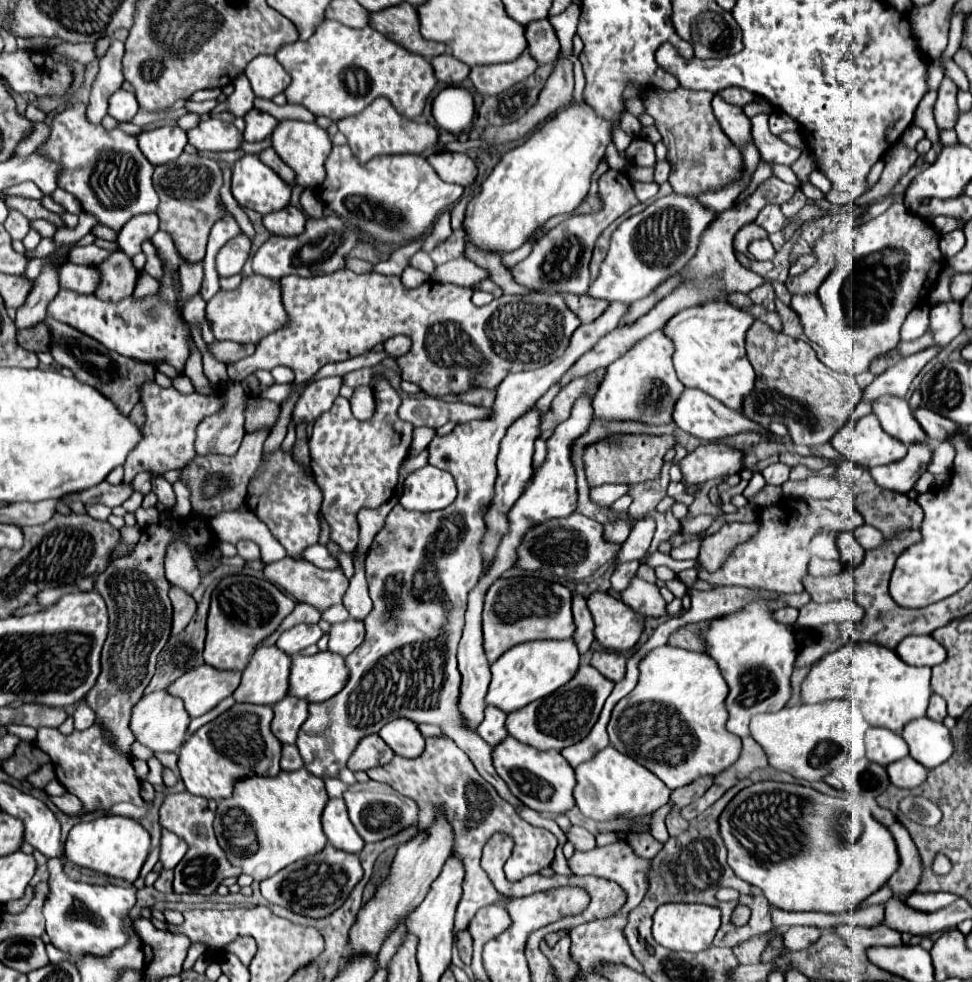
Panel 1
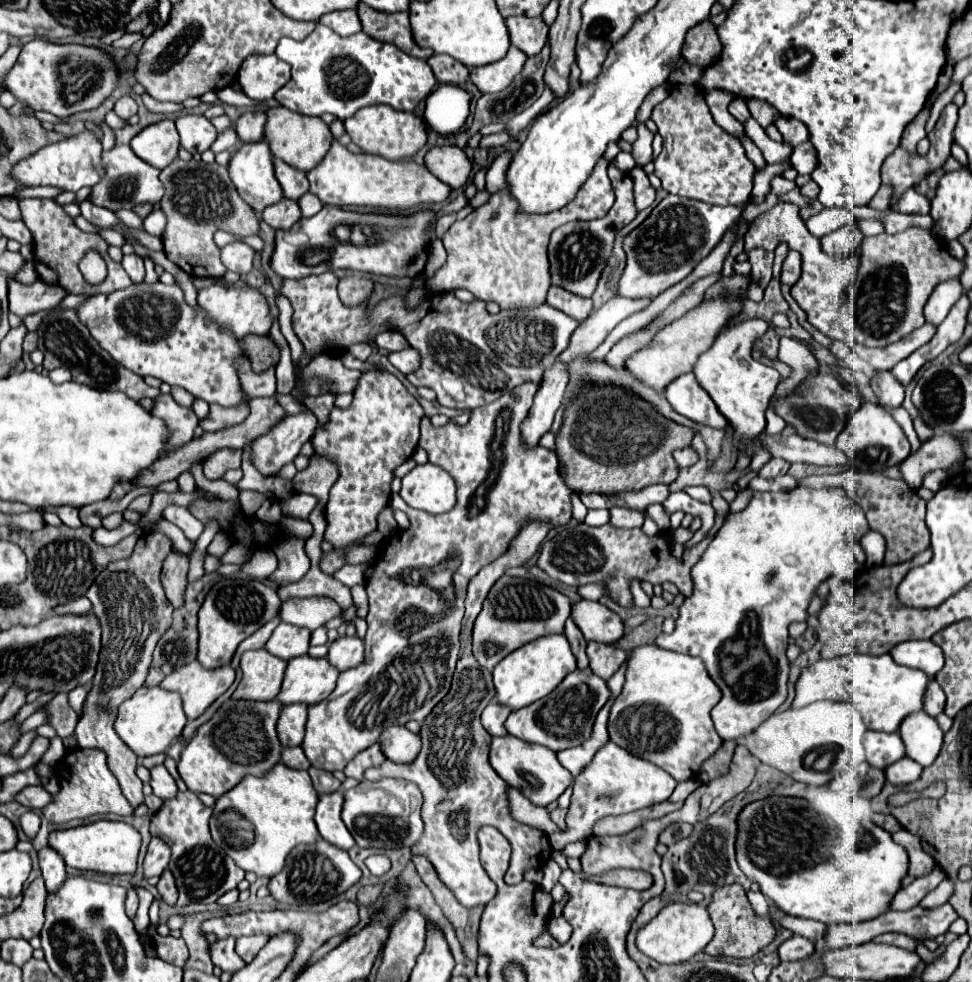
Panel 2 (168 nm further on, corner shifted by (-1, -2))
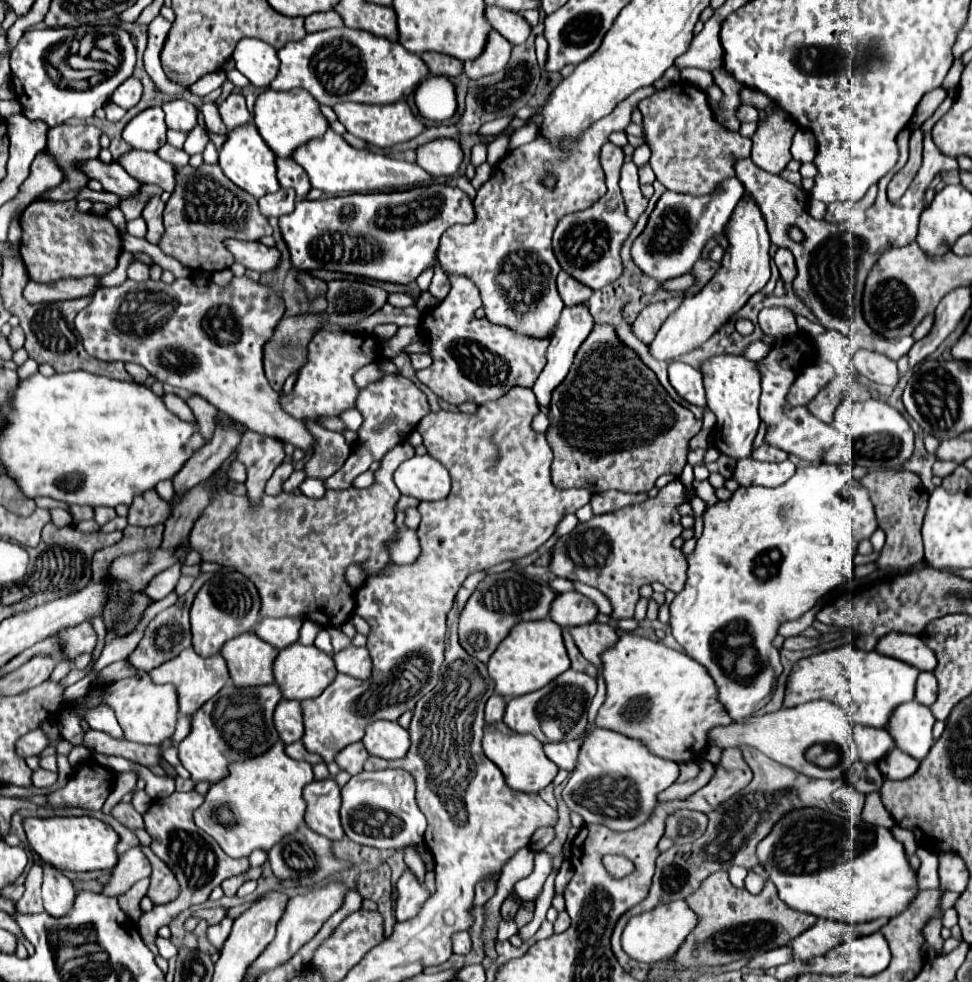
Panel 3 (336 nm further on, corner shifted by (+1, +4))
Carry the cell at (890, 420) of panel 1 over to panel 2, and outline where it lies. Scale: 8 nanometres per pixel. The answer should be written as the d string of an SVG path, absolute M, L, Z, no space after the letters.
M878 372L872 380L872 390L886 408L900 408L904 402L904 386L890 372Z

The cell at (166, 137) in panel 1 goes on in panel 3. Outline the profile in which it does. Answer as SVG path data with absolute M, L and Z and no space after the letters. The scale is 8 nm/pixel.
M152 106L136 114L124 128L122 138L138 150L156 152L166 142L166 122L160 106Z

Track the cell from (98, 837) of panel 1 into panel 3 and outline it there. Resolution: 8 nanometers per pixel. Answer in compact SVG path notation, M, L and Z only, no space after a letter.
M54 816L54 818L24 818L22 820L30 850L36 852L44 864L62 872L92 872L114 868L118 854L118 834L92 816Z

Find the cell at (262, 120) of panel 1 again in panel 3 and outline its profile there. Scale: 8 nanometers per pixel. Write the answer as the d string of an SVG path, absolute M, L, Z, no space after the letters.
M232 92L218 108L220 108L220 116L222 116L224 124L228 126L228 130L234 130L252 120L252 114L248 112L244 96L240 92Z

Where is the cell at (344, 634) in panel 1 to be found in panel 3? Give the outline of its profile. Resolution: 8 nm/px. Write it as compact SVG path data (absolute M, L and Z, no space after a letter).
M348 646L342 652L334 654L334 664L336 670L342 674L348 674L358 680L366 680L372 674L372 660L366 648L356 648Z

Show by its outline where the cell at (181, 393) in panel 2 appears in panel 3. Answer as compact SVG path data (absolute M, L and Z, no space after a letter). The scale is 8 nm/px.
M192 396L188 400L188 406L194 412L194 418L198 422L200 434L204 436L204 440L208 444L210 438L212 438L212 434L214 434L214 408L202 396Z

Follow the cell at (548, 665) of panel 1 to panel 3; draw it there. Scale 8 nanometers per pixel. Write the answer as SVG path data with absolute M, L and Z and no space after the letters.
M550 618L518 622L518 626L510 630L510 636L506 636L502 644L498 644L498 650L494 650L486 666L490 678L496 684L496 692L504 698L540 690L570 668L570 660L562 642L562 628Z

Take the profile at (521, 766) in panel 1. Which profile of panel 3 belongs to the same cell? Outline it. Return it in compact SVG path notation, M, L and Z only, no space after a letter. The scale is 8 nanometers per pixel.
M504 722L484 726L482 748L484 748L486 758L492 760L502 770L506 784L514 790L520 790L520 792L540 792L542 788L546 788L554 780L554 776L558 772L558 766L546 758L542 744L534 736L516 734Z

